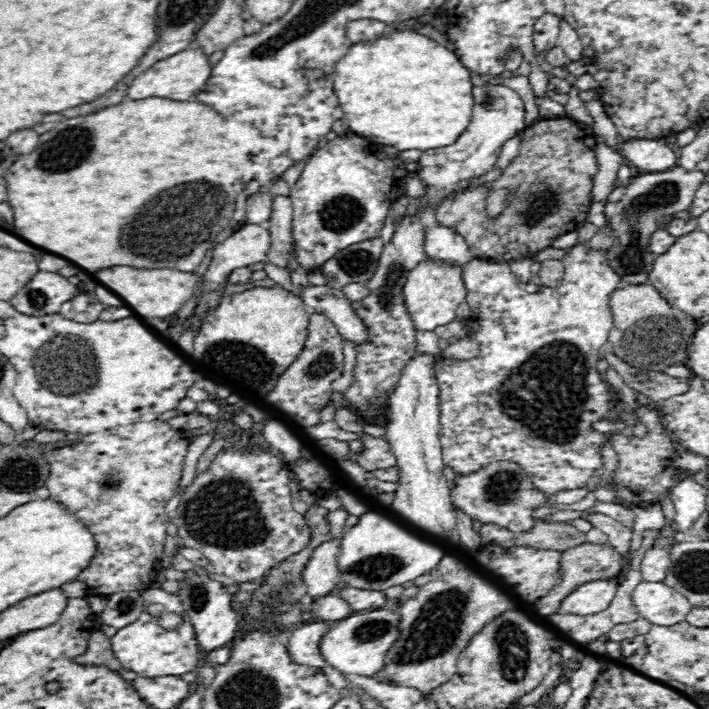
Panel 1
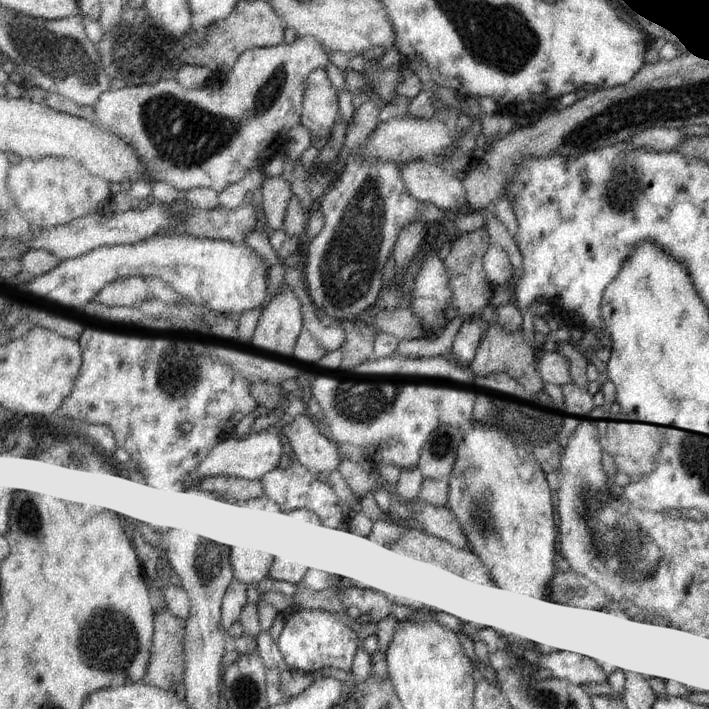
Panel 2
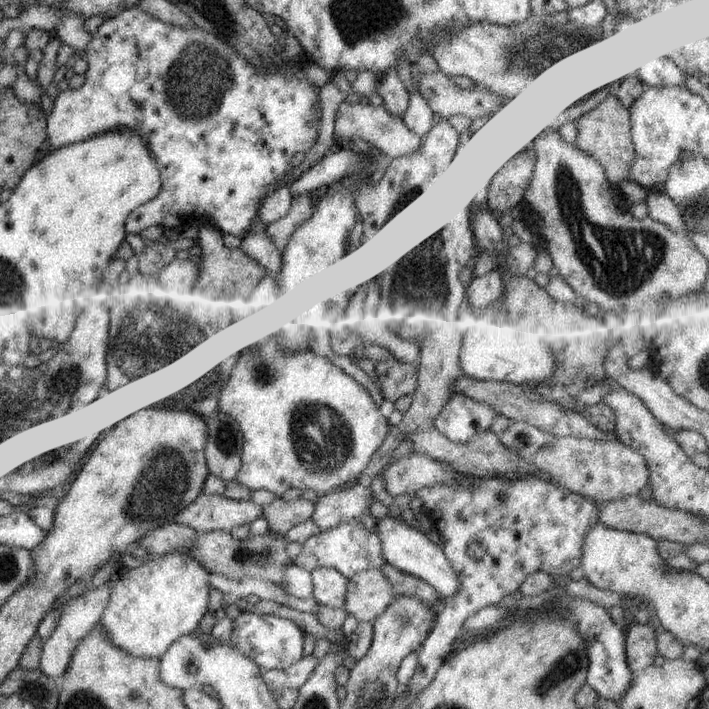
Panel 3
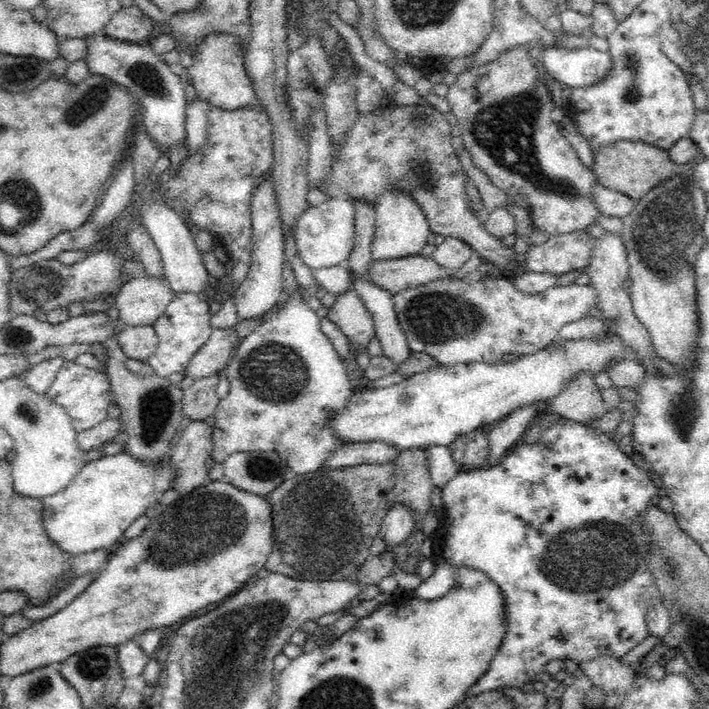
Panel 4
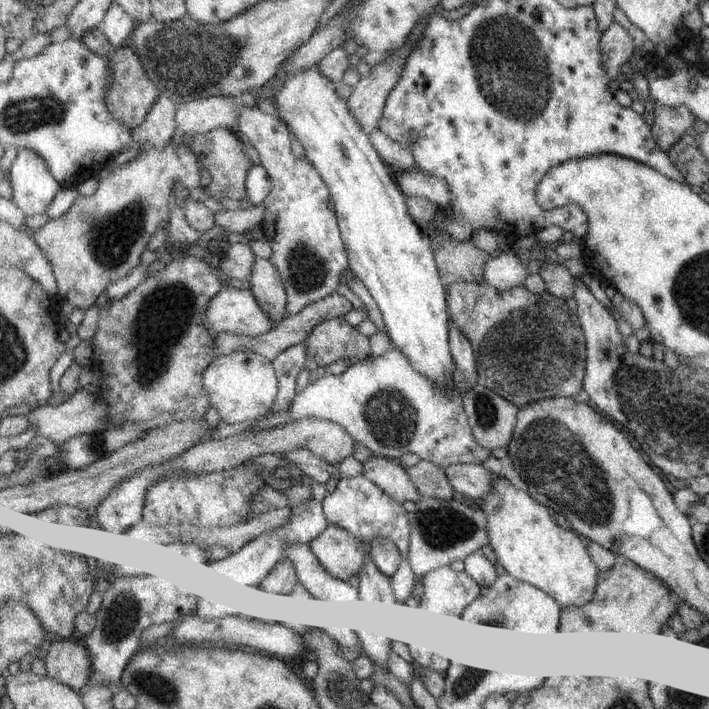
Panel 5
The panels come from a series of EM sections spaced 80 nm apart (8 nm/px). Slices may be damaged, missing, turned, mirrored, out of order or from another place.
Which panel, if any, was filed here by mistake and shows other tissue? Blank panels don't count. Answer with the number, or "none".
1

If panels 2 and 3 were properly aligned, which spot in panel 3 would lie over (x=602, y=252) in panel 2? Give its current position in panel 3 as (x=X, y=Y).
(x=180, y=147)

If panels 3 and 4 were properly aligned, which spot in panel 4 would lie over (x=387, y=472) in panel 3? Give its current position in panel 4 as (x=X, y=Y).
(x=258, y=306)

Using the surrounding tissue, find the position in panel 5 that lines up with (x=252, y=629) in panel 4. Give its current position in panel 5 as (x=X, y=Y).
(x=645, y=397)

